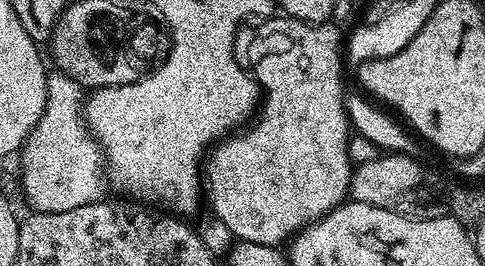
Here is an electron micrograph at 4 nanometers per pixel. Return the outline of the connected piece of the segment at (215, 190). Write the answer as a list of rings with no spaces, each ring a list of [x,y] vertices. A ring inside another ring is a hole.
[[[285,18],[278,19],[277,26],[289,26],[293,47],[289,54],[265,58],[261,64],[258,85],[263,91],[263,101],[252,125],[212,147],[207,158],[207,202],[209,198],[215,218],[231,230],[234,239],[280,247],[349,198],[355,166],[349,163],[351,125],[345,110],[347,88],[341,83],[343,36],[341,40],[337,31],[340,29],[333,24],[290,24]]]

